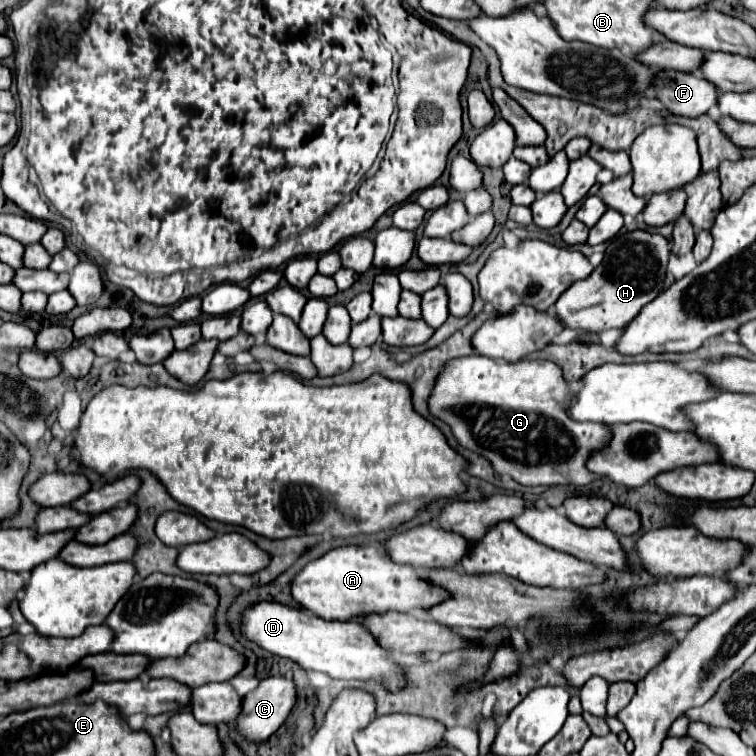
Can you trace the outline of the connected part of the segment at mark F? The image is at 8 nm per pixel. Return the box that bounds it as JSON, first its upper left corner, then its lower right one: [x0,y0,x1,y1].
[651,69,717,117]

